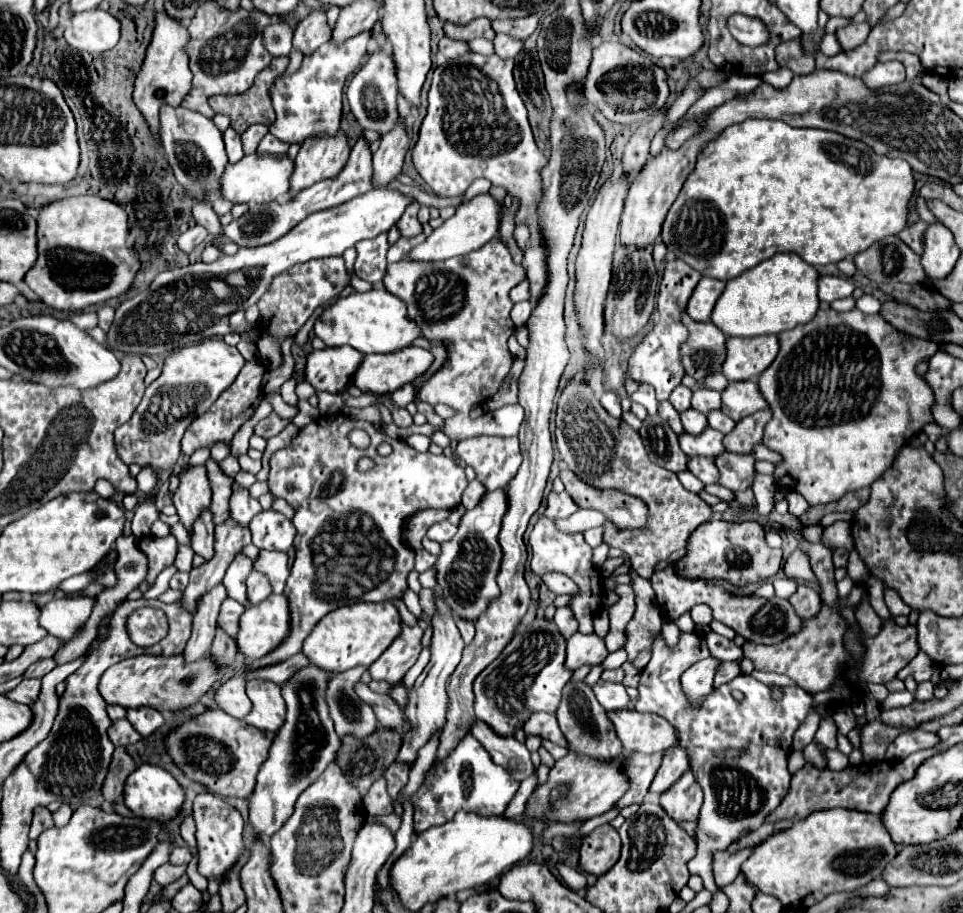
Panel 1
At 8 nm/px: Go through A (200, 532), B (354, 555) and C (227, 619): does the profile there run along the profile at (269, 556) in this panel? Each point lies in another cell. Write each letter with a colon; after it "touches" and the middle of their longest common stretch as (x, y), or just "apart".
A: apart
B: touches (286, 580)
C: apart

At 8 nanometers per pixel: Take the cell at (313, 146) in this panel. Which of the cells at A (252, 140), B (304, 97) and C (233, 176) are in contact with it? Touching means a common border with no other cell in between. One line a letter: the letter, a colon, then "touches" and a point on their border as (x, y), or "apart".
A: apart
B: touches (320, 136)
C: touches (290, 176)

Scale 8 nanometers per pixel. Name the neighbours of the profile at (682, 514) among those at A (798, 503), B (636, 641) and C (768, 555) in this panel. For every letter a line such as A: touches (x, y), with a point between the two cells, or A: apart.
A: apart
B: touches (640, 576)
C: touches (694, 531)

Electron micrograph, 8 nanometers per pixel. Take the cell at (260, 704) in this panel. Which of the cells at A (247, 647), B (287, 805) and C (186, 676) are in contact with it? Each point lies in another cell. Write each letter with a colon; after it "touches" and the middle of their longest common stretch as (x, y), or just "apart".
A: apart
B: touches (286, 708)
C: apart

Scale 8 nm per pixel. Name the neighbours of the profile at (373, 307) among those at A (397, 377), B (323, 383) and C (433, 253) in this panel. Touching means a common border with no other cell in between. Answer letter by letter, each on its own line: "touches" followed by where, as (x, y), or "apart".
A: touches (388, 352)
B: touches (348, 345)
C: apart

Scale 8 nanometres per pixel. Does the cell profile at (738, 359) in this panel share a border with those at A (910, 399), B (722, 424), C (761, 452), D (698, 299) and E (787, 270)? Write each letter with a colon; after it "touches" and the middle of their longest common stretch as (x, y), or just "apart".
A: touches (774, 358)
B: apart
C: apart
D: apart
E: touches (751, 336)

